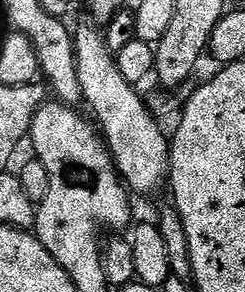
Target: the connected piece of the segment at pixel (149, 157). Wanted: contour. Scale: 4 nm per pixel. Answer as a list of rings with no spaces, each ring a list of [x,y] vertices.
[[[90,25],[76,29],[73,34],[83,102],[95,113],[94,121],[124,183],[136,195],[155,194],[162,186],[164,189],[168,185],[171,173],[171,143],[168,135],[163,135],[159,127],[160,119],[152,114],[144,95],[139,95],[132,82],[121,76],[121,68],[117,68],[115,55],[107,46],[104,31],[98,25]]]

